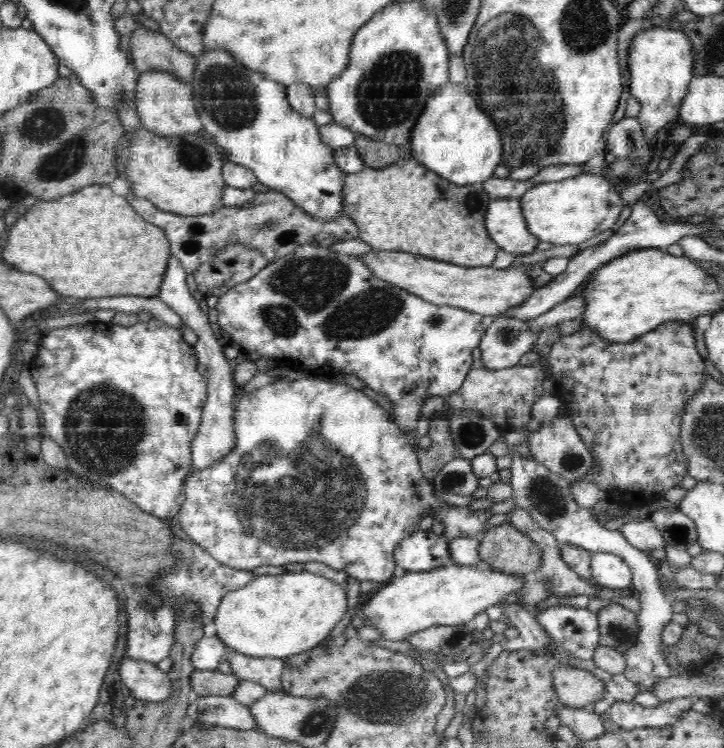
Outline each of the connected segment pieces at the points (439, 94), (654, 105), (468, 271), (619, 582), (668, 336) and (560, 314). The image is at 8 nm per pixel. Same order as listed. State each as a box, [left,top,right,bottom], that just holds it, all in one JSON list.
[[408,81,503,184],[628,27,696,141],[362,249,532,316],[591,552,633,588],[549,323,704,508],[525,292,585,333]]

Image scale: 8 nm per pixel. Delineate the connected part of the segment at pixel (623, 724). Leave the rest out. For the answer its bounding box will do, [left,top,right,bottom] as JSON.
[605,698,693,729]

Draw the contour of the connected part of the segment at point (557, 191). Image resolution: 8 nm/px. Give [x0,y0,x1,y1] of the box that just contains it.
[520,173,625,244]

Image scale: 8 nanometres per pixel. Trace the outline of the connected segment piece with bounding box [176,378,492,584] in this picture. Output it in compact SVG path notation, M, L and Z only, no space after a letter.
M306 378L289 380L280 379L276 383L266 384L262 388L242 393L234 403L234 441L236 447L228 452L222 460L211 464L204 470L192 471L184 482L185 499L178 512L177 523L187 534L187 537L196 545L204 548L218 563L228 565L230 568L240 570L253 570L258 566L283 566L292 562L308 563L320 562L336 570L342 570L348 576L356 578L360 582L364 580L376 581L385 584L394 577L396 562L394 552L397 550L400 538L406 538L412 532L408 532L418 518L432 506L434 518L440 518L446 526L448 539L457 536L472 536L483 530L486 520L492 514L487 509L472 510L466 506L448 506L440 498L434 498L434 482L424 477L423 469L420 466L417 452L410 446L407 438L404 437L400 428L391 421L386 412L378 403L363 391L350 387L350 385L320 380L320 378Z

